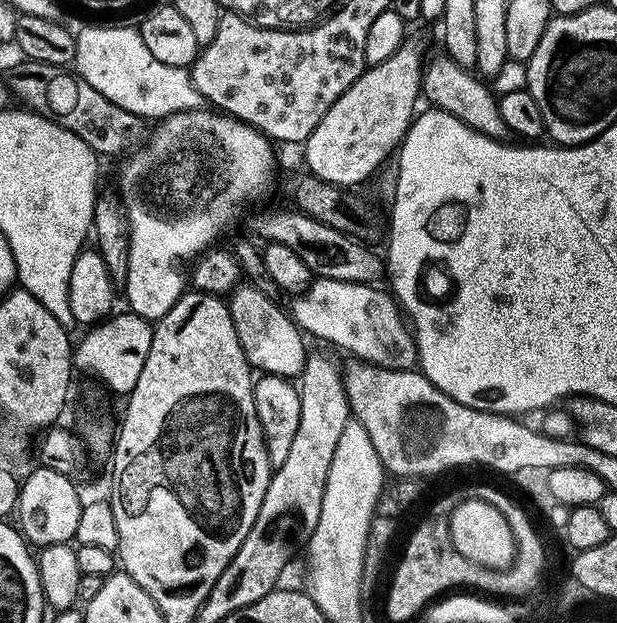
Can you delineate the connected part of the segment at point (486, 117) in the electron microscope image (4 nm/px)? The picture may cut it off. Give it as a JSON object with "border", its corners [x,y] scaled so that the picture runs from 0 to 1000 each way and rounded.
{"border":[[[712,85],[689,96],[682,151],[697,164],[692,167],[699,173],[739,188],[771,213],[789,217],[793,223],[825,225],[830,215],[810,185],[809,161],[799,144],[780,132],[786,133],[767,112],[746,106],[726,87]]]}

